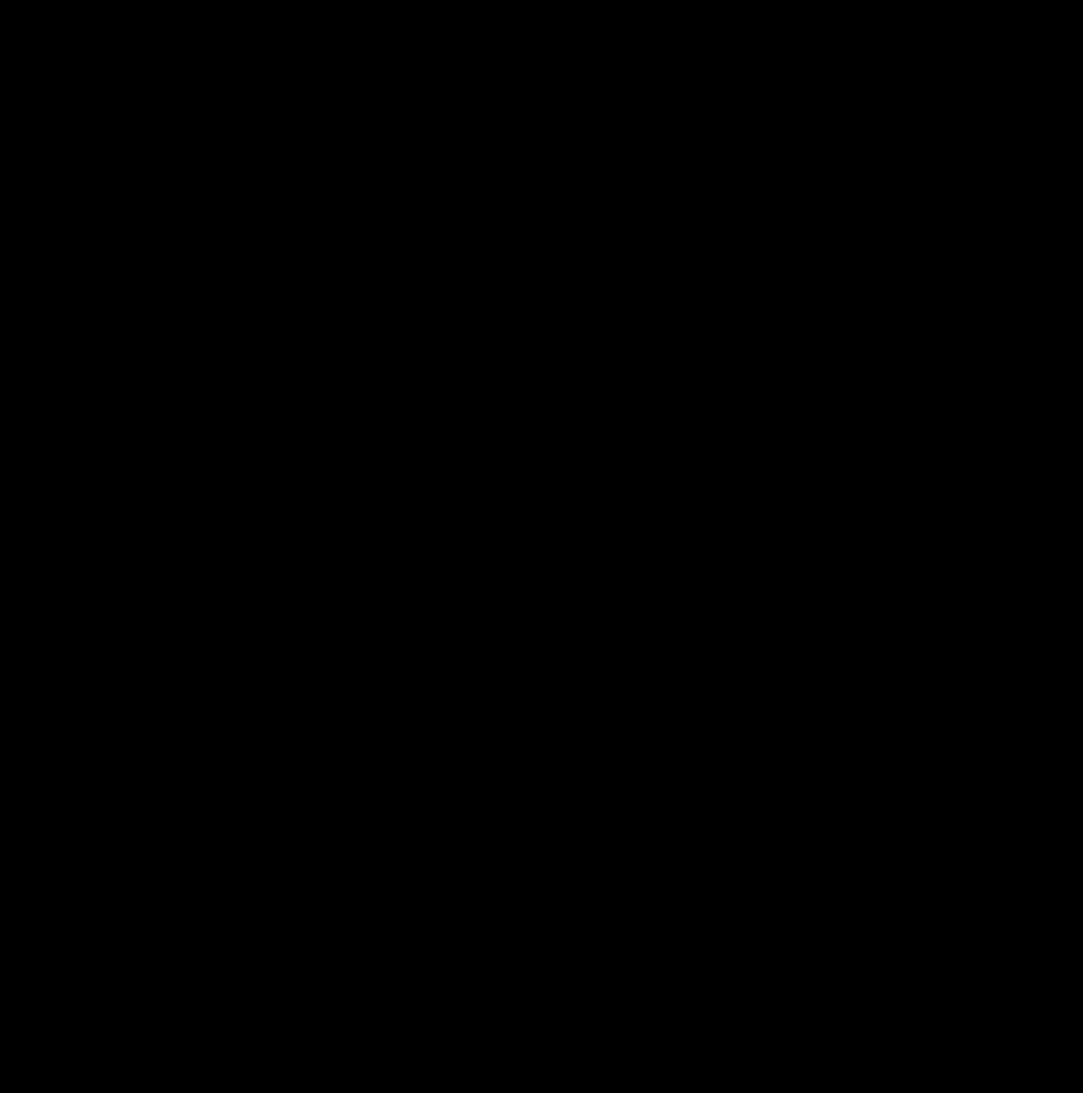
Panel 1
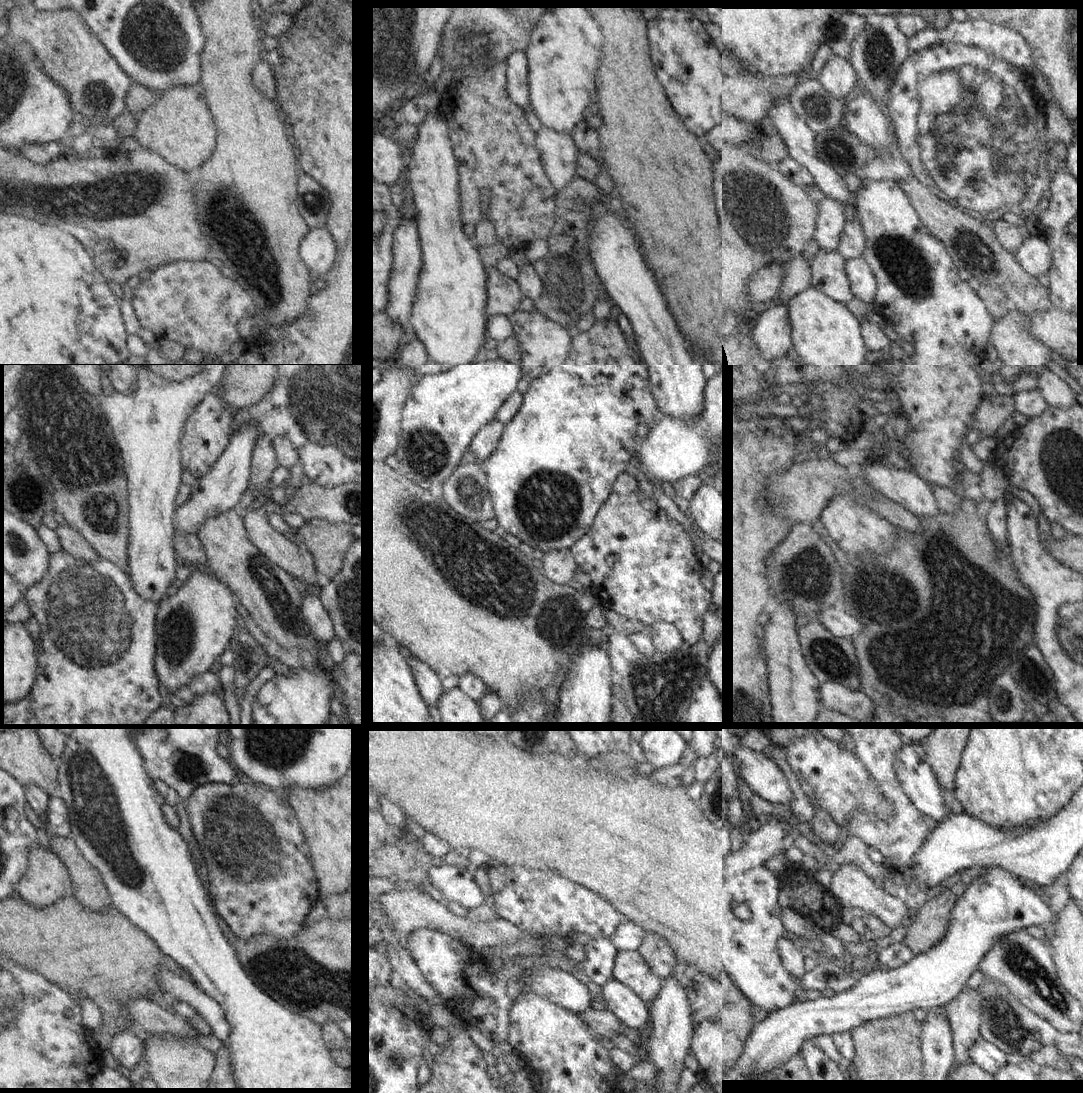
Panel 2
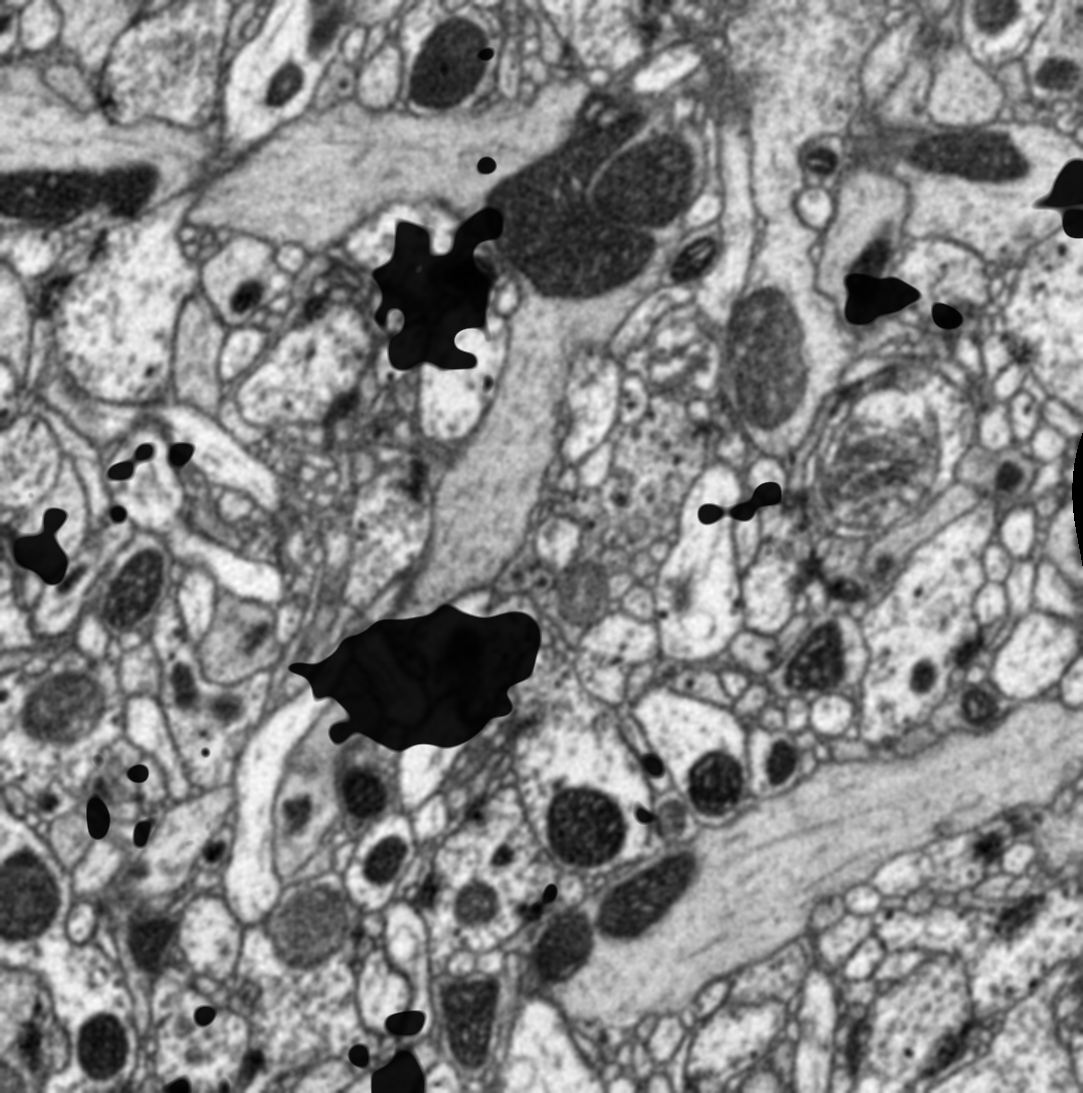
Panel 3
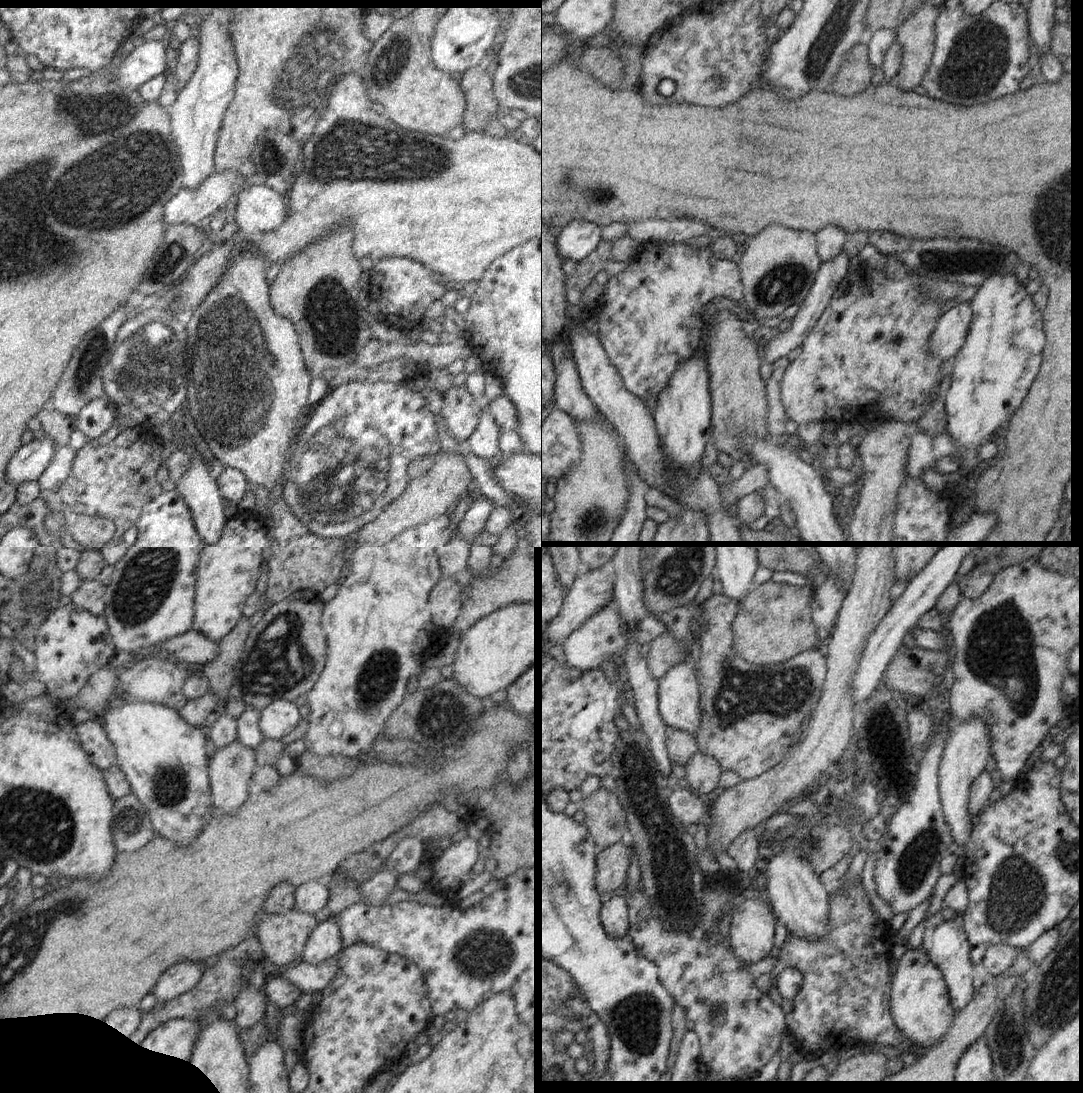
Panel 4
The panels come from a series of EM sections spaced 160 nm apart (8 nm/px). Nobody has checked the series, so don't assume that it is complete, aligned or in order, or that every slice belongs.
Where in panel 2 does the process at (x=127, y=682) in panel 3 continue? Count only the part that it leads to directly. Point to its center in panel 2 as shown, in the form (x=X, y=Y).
(x=250, y=371)

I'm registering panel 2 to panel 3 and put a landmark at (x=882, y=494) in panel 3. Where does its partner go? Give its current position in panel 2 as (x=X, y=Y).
(x=967, y=171)

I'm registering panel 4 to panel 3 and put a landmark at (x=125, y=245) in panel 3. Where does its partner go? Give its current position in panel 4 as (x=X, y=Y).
(x=654, y=239)

